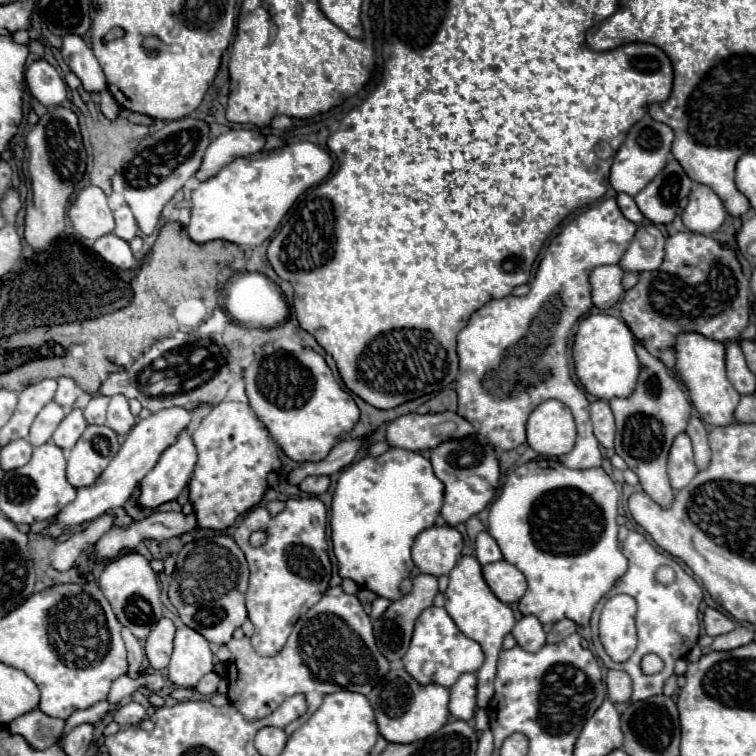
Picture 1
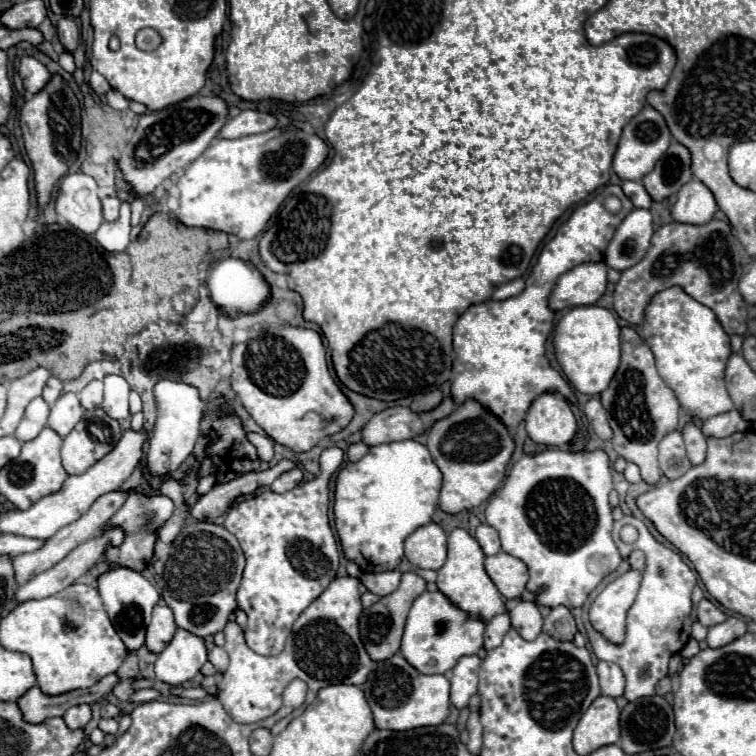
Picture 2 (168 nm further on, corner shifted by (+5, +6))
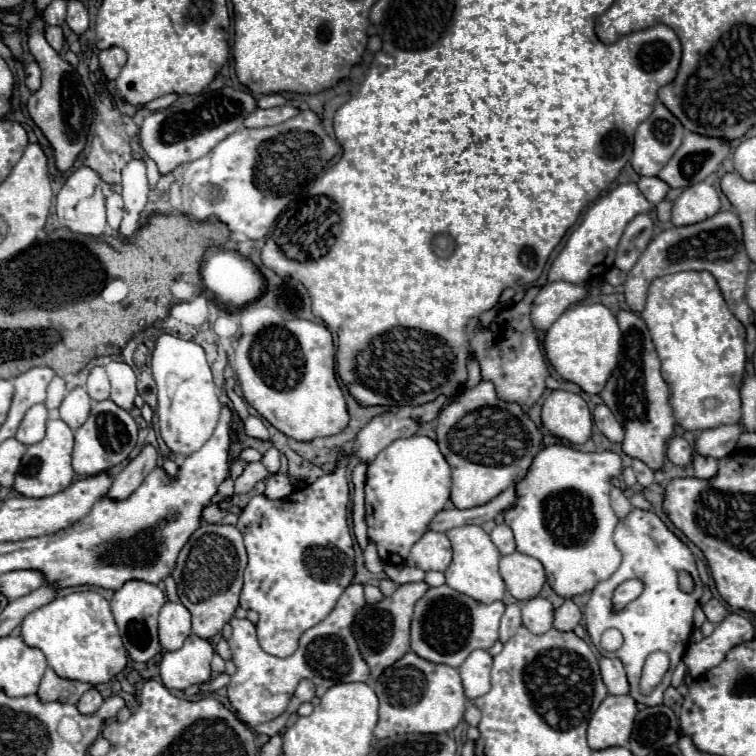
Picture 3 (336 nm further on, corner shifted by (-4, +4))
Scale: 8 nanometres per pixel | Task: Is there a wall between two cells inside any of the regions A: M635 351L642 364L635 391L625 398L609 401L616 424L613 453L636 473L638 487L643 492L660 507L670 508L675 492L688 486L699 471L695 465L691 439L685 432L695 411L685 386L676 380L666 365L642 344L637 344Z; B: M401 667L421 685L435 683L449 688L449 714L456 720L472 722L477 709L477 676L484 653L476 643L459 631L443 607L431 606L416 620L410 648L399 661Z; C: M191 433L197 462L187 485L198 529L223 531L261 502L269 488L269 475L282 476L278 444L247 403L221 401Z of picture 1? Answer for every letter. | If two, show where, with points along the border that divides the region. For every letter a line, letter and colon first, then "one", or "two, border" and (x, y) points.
A: two, border (684, 432), (680, 432), (670, 443), (666, 459), (666, 474), (670, 485), (675, 491)
B: two, border (474, 673), (464, 672), (448, 687)
C: one

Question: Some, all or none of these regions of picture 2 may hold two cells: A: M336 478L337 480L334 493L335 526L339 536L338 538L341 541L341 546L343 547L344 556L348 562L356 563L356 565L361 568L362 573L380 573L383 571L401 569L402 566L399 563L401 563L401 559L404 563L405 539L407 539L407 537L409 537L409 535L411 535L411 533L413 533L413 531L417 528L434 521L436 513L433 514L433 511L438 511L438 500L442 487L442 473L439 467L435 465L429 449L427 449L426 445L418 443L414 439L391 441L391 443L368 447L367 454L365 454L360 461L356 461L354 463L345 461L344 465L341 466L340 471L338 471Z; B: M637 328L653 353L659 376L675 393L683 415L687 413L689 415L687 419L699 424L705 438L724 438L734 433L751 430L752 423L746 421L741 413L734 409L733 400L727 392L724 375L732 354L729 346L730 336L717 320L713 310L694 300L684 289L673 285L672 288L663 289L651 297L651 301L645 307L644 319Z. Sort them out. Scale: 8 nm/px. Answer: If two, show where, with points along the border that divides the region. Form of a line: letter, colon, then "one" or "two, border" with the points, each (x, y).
A: one
B: two, border (733, 407), (731, 410), (710, 416), (698, 423)

